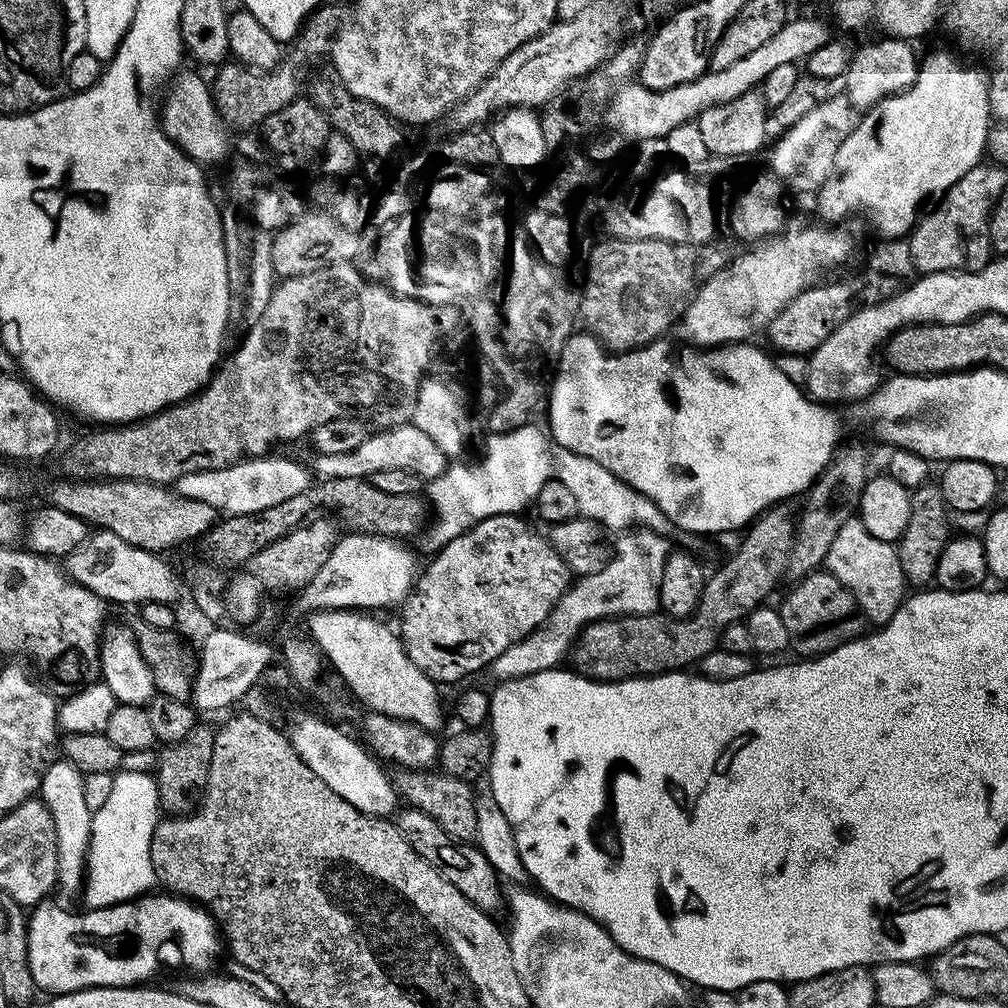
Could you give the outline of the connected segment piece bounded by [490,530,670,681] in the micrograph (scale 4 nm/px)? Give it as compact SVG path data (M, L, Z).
M632 530L619 537L615 545L612 561L610 561L598 574L581 576L569 587L564 597L554 606L548 615L548 621L541 627L532 631L525 640L511 644L490 666L490 672L496 675L497 681L517 680L519 676L533 676L542 670L550 670L561 663L560 659L569 655L570 649L577 643L578 637L584 627L594 620L606 620L622 616L646 616L660 608L660 587L664 567L670 555L667 535L647 530Z

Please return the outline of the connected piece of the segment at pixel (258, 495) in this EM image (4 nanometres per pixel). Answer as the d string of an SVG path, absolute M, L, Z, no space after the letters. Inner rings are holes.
M272 455L245 458L218 470L186 474L176 481L175 491L186 498L198 498L198 502L210 502L210 506L214 506L220 514L250 515L270 506L278 506L285 502L286 498L306 490L310 485L310 479L302 465Z

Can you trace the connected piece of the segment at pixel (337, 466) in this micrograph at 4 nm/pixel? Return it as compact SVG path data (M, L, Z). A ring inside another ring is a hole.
M409 422L397 428L373 431L354 450L346 454L320 454L315 457L317 477L323 479L370 478L378 470L410 470L410 474L420 477L421 481L437 480L448 469L449 457L445 456L438 445L427 434L422 434L415 424Z

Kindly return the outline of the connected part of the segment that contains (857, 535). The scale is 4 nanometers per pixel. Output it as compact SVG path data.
M859 518L848 520L844 523L844 528L838 530L838 538L834 538L834 546L830 546L826 568L833 576L837 576L854 594L854 598L860 604L861 612L864 613L865 617L871 623L872 620L876 623L873 625L883 626L887 620L894 618L894 614L900 609L901 604L906 599L906 591L904 592L906 581L904 579L904 571L902 570L902 562L900 561L897 545L891 540L876 538Z

